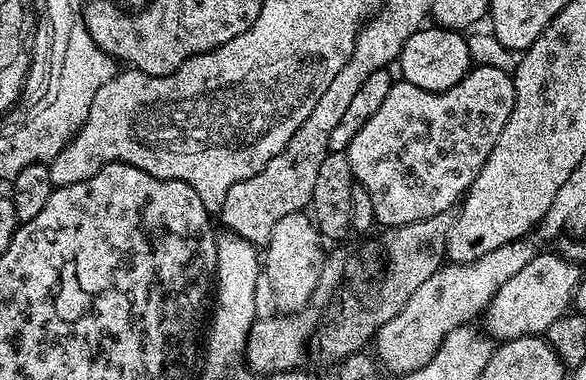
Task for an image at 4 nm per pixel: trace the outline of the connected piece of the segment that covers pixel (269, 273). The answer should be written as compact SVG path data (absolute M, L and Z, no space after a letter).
M306 211L288 213L288 217L284 217L276 229L272 229L272 237L264 244L264 274L276 292L279 312L297 313L316 295L324 266L322 246L324 240L318 234L313 218Z

